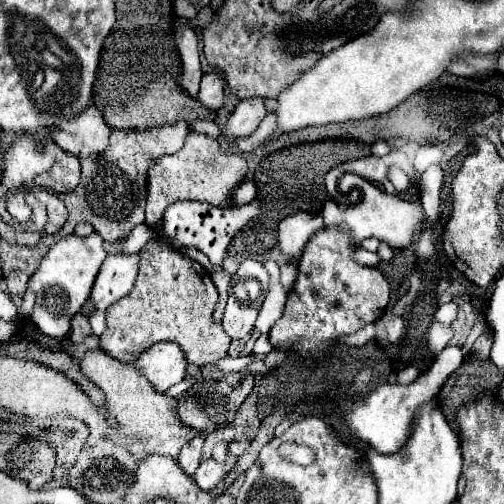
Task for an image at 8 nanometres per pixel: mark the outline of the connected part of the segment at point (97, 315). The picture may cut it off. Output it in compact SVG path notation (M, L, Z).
M95 311L93 315L89 315L89 325L91 325L91 333L99 337L103 333L103 329L105 329L105 313Z

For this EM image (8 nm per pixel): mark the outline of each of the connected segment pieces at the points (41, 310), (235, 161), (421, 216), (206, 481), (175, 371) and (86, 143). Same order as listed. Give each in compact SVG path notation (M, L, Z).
M71 233L49 247L29 279L29 289L35 293L31 321L41 329L41 333L57 339L63 339L69 333L71 317L85 305L105 257L107 251L103 247L103 239L97 233L87 237L77 237Z
M189 133L185 145L173 153L153 159L147 167L147 196L145 223L154 227L161 223L163 215L171 203L177 201L201 201L216 207L229 205L229 197L233 187L237 187L247 175L247 163L243 157L235 153L225 153L217 139Z
M361 181L361 201L351 207L339 207L335 201L325 201L323 205L323 221L325 227L339 227L349 233L349 237L355 243L361 243L363 239L375 237L381 243L387 243L391 249L405 249L413 243L413 235L421 229L425 223L425 211L421 203L403 201L397 195L387 195L377 185L369 181Z
M229 455L229 461L227 461L225 465L219 465L217 461L207 459L207 461L203 461L203 463L199 465L199 469L197 469L197 473L193 475L193 479L195 479L195 483L197 483L199 489L205 489L205 491L215 489L219 483L223 483L225 473L227 473L233 465L235 465L235 455Z
M157 343L139 355L135 363L141 373L153 383L159 393L167 393L169 387L185 379L187 361L183 351L175 343Z
M89 105L85 111L75 115L73 119L59 117L49 127L51 139L67 153L77 157L87 157L99 153L107 147L111 129L105 125L101 111Z

